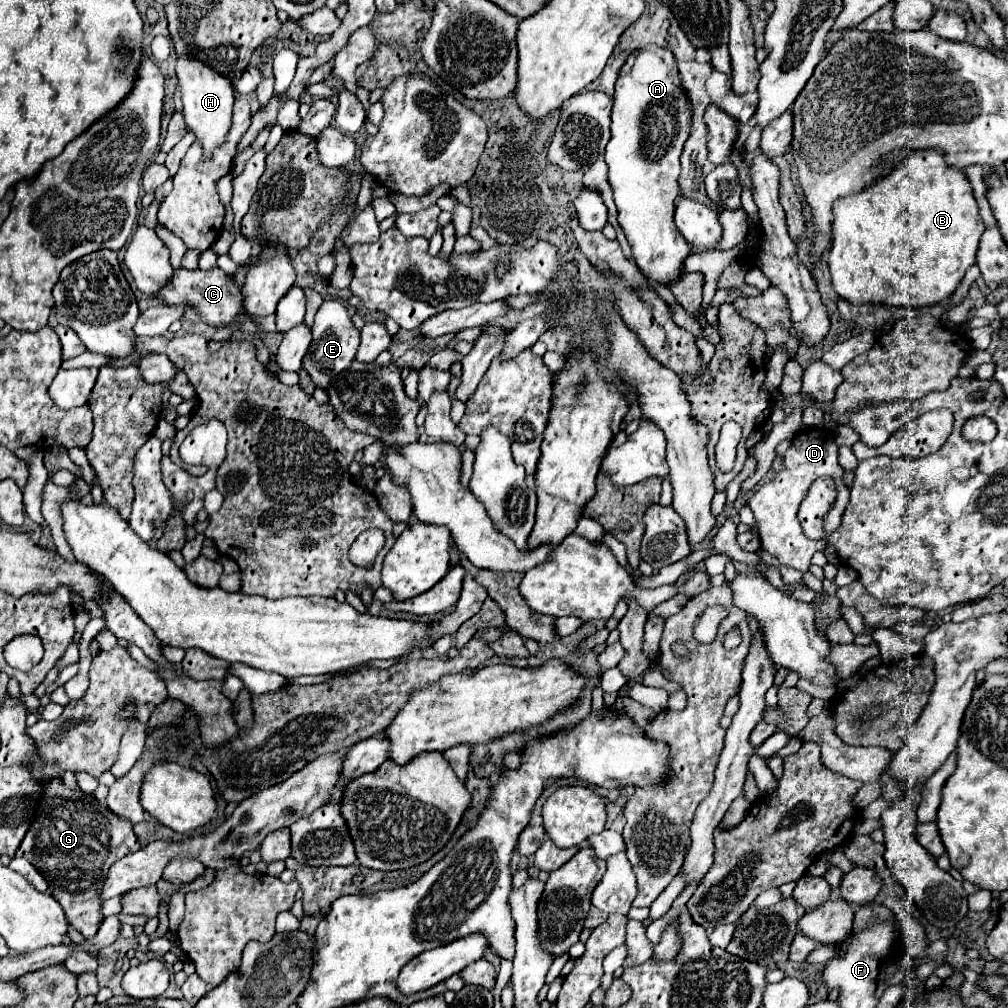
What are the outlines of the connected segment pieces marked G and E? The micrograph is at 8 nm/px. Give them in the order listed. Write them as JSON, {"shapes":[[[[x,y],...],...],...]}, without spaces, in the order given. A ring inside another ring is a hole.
{"shapes":[[[[48,781],[40,803],[40,815],[28,829],[16,857],[28,859],[42,877],[50,883],[50,893],[62,905],[66,919],[84,937],[94,937],[102,915],[102,901],[98,899],[106,881],[108,869],[116,859],[124,857],[126,851],[140,849],[140,841],[128,821],[120,821],[114,813],[108,813],[92,795],[72,791],[62,781]]],[[[340,299],[324,301],[316,313],[314,327],[312,327],[312,343],[302,361],[302,367],[308,371],[312,383],[326,391],[332,381],[332,375],[342,373],[348,369],[348,365],[352,365],[358,349],[358,341],[360,341],[360,333],[358,329],[354,329],[346,305]]]]}

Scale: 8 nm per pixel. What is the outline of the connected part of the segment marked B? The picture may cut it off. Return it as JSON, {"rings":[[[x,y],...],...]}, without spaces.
{"rings":[[[896,151],[896,153],[890,153],[890,161],[894,163],[894,167],[886,175],[886,179],[876,181],[874,185],[870,185],[868,189],[856,193],[854,197],[840,199],[834,205],[834,233],[832,233],[834,241],[832,241],[830,259],[828,259],[834,291],[844,301],[848,301],[852,305],[878,303],[878,305],[892,305],[892,307],[906,307],[906,309],[920,309],[920,307],[940,305],[944,299],[948,299],[958,289],[958,285],[964,279],[966,271],[976,263],[978,241],[980,241],[980,235],[984,233],[986,225],[982,223],[982,219],[978,215],[978,205],[976,205],[976,199],[972,195],[972,187],[966,179],[964,171],[948,169],[946,161],[944,161],[944,157],[940,157],[940,153],[936,153],[936,151]]]}

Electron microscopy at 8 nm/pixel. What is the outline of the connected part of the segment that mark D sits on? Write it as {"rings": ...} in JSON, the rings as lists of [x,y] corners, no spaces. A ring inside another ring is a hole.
{"rings":[[[812,429],[812,431],[802,431],[792,439],[792,445],[788,447],[788,451],[784,453],[782,459],[782,469],[776,471],[768,481],[764,481],[748,499],[750,501],[750,509],[754,513],[754,519],[758,523],[758,533],[760,533],[760,543],[762,549],[768,551],[770,555],[774,555],[782,565],[798,569],[802,573],[808,571],[810,567],[810,559],[816,551],[822,551],[827,546],[827,542],[823,540],[812,541],[802,533],[800,521],[796,517],[798,507],[802,503],[802,499],[808,493],[808,487],[814,479],[828,475],[834,479],[836,487],[838,487],[838,499],[830,511],[824,517],[824,530],[827,534],[832,533],[840,526],[842,513],[848,505],[850,499],[850,489],[842,483],[842,475],[844,469],[840,469],[838,465],[838,445],[834,443],[834,433],[826,429]]]}

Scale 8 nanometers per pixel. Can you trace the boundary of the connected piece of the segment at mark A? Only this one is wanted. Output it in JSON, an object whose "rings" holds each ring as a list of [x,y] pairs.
{"rings":[[[648,47],[630,55],[616,81],[612,139],[606,145],[606,165],[618,207],[618,223],[632,247],[632,259],[646,279],[662,285],[678,281],[684,259],[692,253],[690,245],[712,251],[722,237],[722,225],[714,209],[684,197],[676,205],[680,193],[676,181],[680,175],[680,153],[688,139],[690,117],[692,107],[680,85],[672,53],[668,49]]]}

